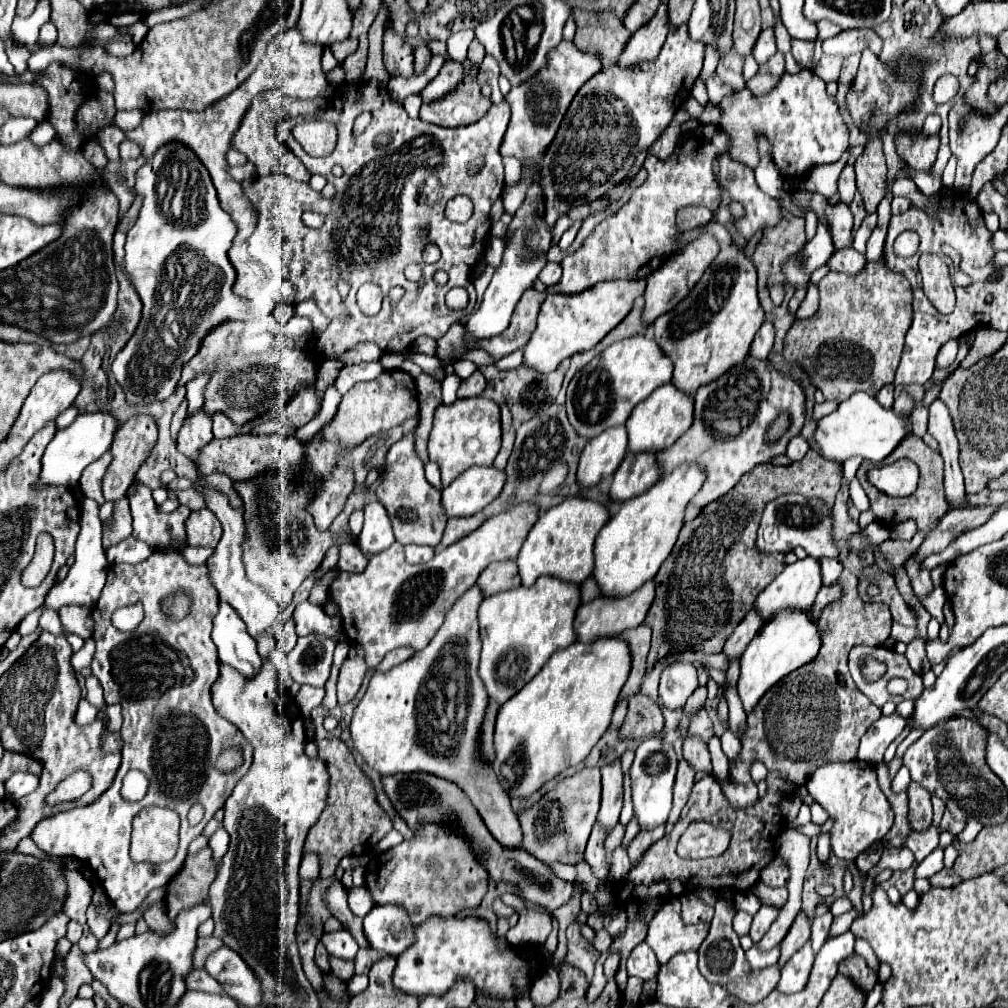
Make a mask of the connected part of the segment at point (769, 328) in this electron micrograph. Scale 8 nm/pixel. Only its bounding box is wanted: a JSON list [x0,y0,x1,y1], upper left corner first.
[749,322,775,360]

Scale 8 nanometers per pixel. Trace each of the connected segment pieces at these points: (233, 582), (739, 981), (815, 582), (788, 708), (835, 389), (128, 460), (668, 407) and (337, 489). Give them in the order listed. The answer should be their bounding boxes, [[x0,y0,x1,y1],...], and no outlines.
[[205,490,279,636],[699,898,779,1004],[753,556,821,620],[723,570,893,810],[783,262,911,402],[103,416,157,502],[625,382,693,454],[311,466,353,530]]

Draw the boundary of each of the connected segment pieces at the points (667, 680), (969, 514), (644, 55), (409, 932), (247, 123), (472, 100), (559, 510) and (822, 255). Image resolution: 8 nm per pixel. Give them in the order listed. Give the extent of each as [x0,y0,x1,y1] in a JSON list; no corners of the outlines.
[[659,662,697,710],[915,506,997,558],[617,2,667,68],[363,904,413,956],[233,90,329,182],[419,60,491,128],[517,498,609,586],[783,222,835,290]]

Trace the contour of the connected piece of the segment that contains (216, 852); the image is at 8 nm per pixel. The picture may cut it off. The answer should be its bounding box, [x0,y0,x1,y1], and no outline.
[209,828,229,862]

